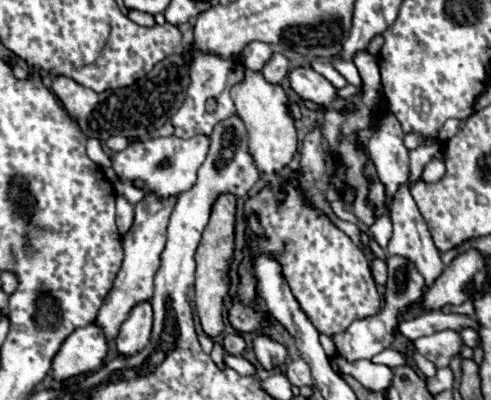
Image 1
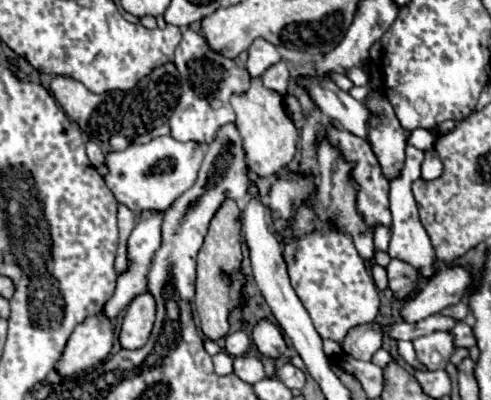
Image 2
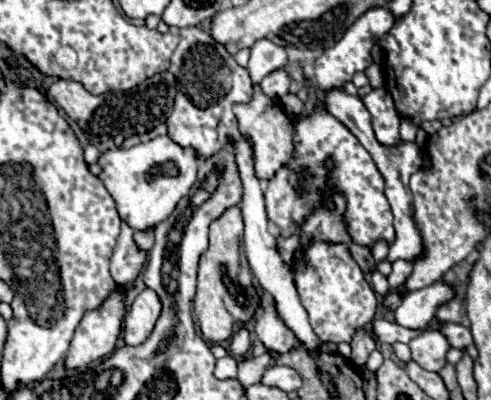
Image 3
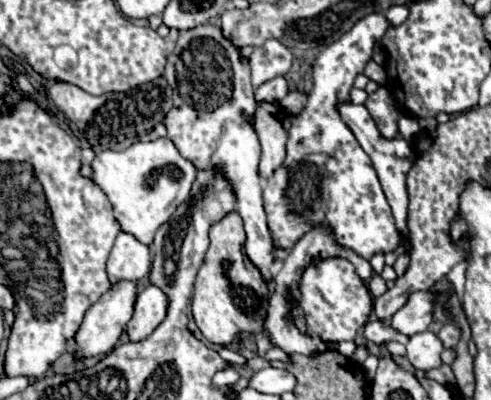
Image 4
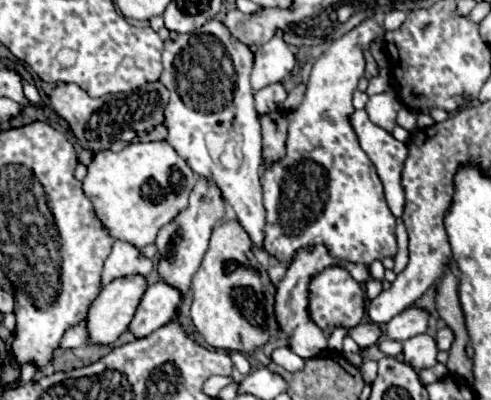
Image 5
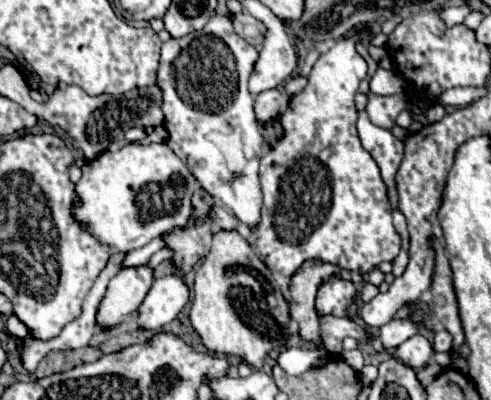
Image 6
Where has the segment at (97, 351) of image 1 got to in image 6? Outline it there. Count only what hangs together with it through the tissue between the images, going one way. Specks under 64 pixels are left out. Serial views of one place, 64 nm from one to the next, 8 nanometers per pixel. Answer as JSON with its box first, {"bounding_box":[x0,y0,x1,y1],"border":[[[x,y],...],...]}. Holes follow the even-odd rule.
{"bounding_box":[96,266,152,334],"border":[[[148,266],[124,268],[120,276],[114,276],[106,288],[106,294],[96,312],[96,328],[100,334],[114,332],[128,322],[142,304],[148,288],[152,286],[152,270]]]}

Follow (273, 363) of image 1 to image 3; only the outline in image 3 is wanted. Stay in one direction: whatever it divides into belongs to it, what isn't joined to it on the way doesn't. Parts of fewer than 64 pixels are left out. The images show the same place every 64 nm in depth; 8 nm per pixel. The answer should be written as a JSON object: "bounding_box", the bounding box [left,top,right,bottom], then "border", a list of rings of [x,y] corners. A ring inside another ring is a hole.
{"bounding_box":[254,302,300,354],"border":[[[272,302],[256,318],[254,330],[268,352],[284,354],[292,348],[300,348],[300,344],[296,344],[296,338],[292,336],[292,332],[288,332],[288,328],[284,328],[282,320],[276,316],[276,308],[272,308]]]}

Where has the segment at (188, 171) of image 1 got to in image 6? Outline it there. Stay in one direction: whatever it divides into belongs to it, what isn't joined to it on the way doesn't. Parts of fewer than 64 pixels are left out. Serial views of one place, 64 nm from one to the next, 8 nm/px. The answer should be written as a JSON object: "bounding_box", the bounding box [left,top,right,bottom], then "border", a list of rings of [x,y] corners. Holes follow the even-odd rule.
{"bounding_box":[74,142,198,252],"border":[[[134,142],[118,152],[106,150],[90,164],[84,164],[82,170],[84,174],[76,184],[80,204],[74,208],[74,216],[110,248],[132,252],[170,228],[186,226],[192,216],[190,196],[198,180],[166,142],[146,146]],[[142,194],[150,194],[150,198],[142,202]]]}

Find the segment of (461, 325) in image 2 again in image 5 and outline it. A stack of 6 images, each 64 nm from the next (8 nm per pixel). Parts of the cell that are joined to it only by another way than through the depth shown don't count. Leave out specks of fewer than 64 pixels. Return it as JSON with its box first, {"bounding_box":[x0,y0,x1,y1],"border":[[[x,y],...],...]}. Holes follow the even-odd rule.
{"bounding_box":[436,326,454,350],"border":[[[448,326],[440,328],[438,334],[436,334],[436,344],[438,344],[438,348],[440,348],[440,350],[450,350],[452,342],[454,342],[454,332],[452,332]]]}

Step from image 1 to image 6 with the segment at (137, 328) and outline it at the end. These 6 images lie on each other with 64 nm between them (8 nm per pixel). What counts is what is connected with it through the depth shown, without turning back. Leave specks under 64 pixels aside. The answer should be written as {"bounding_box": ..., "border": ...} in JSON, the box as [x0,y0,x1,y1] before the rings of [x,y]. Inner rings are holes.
{"bounding_box":[138,274,190,330],"border":[[[174,274],[154,280],[152,288],[138,308],[138,328],[158,330],[164,324],[172,322],[188,302],[188,296],[190,292],[186,282]]]}

